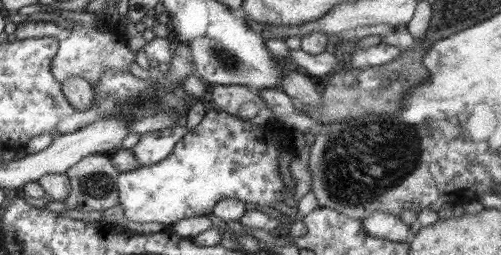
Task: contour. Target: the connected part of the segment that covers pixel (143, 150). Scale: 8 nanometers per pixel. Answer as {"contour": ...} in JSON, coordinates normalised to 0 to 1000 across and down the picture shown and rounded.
{"contour":[[[371,494],[321,506],[311,518],[285,522],[275,561],[259,584],[277,651],[317,643],[333,624],[349,584],[349,569],[373,518]]]}

